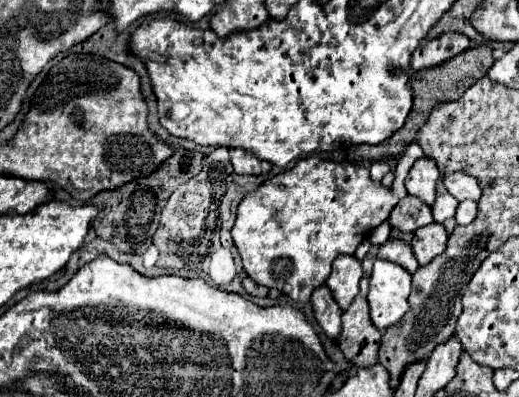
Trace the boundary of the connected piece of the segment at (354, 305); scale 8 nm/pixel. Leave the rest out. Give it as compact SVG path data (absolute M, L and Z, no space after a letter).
M362 277L360 291L342 315L340 349L356 367L370 367L376 361L380 347L380 331L370 319L368 307L368 285L370 279Z

